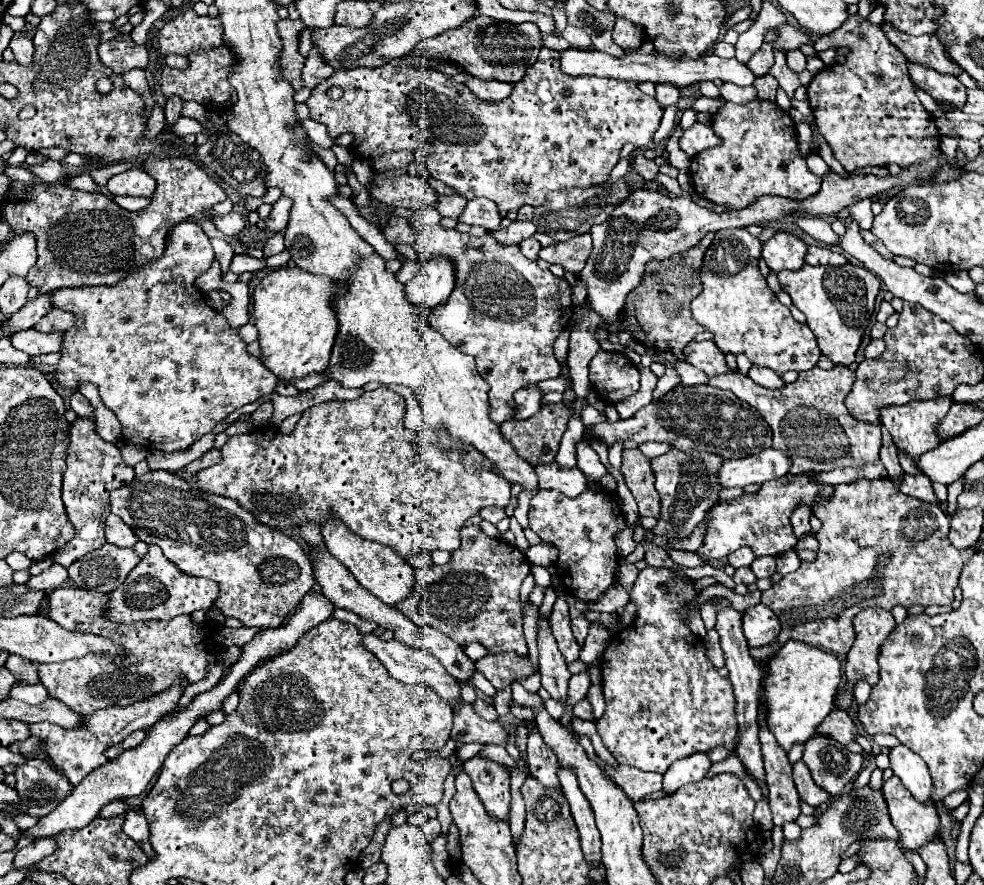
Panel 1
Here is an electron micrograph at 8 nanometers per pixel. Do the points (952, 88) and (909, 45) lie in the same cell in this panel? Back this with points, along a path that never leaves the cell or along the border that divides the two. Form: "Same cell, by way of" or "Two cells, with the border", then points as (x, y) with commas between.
Two cells, with the border (908, 61), (924, 64), (926, 67), (931, 67), (932, 69), (939, 71), (940, 73), (957, 76)

